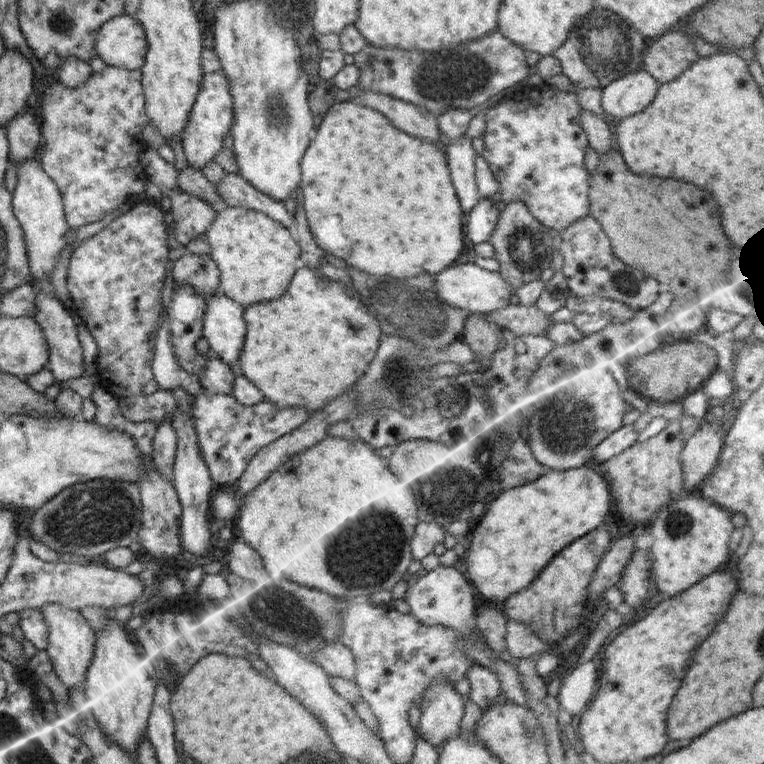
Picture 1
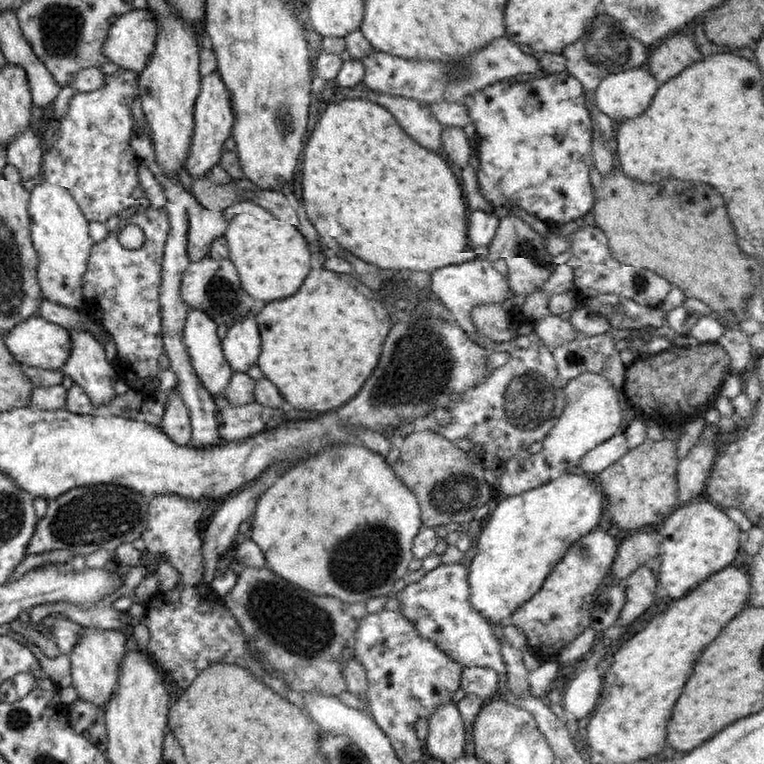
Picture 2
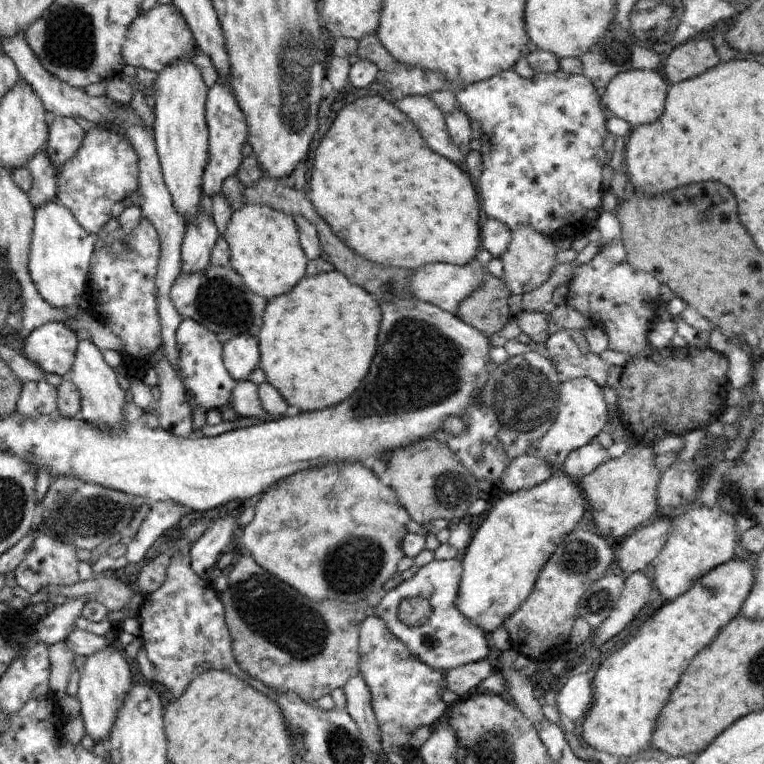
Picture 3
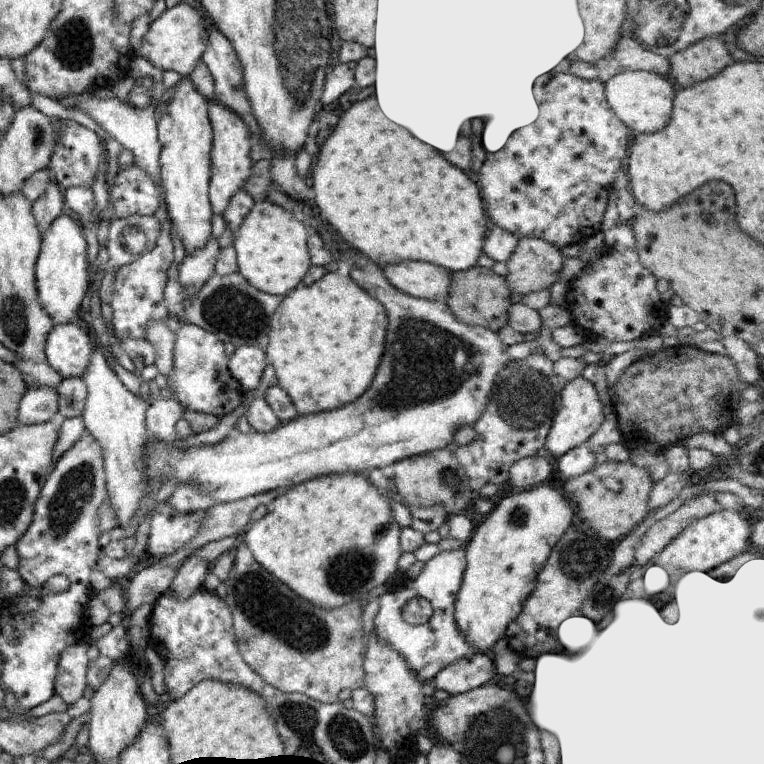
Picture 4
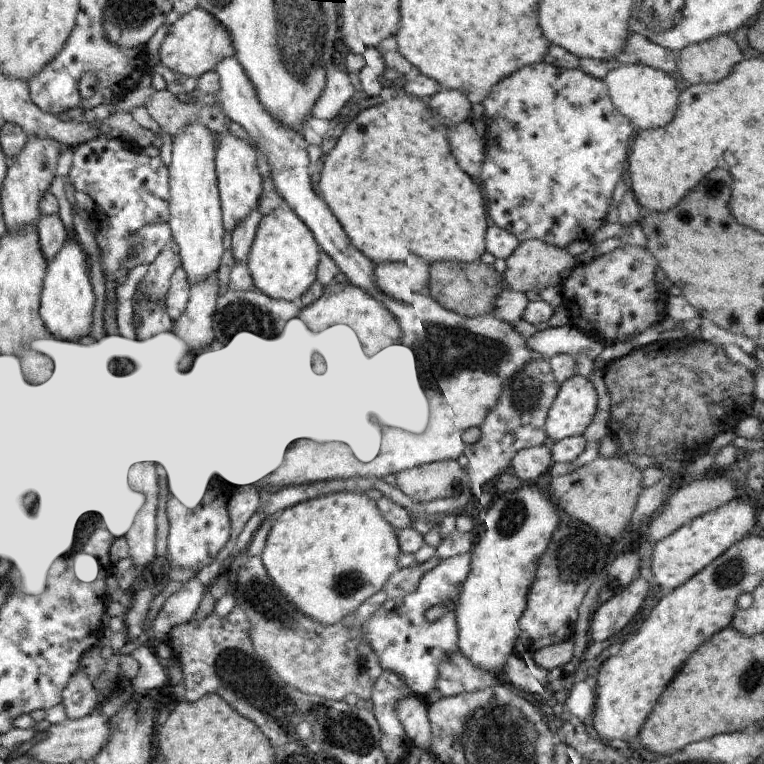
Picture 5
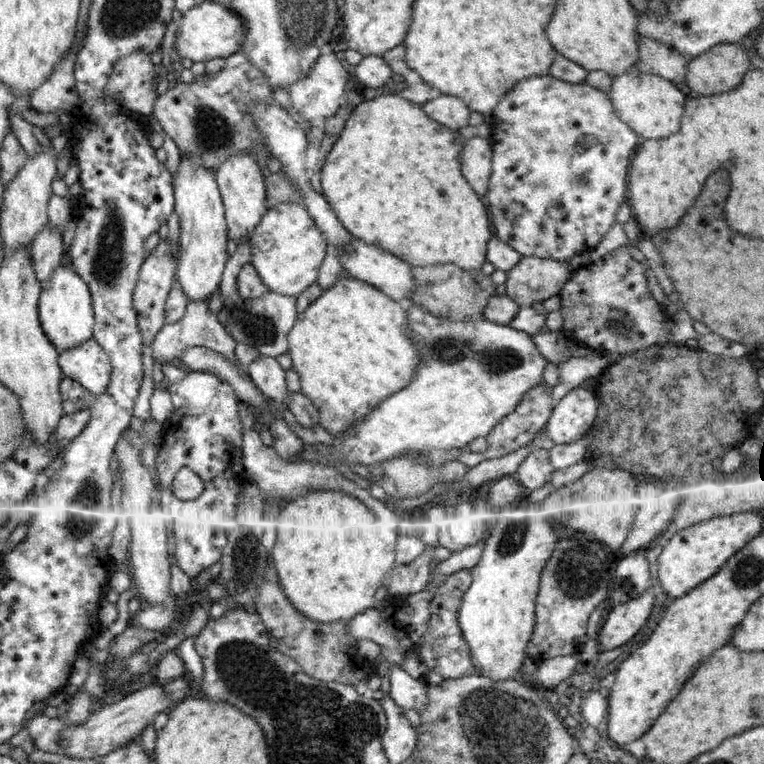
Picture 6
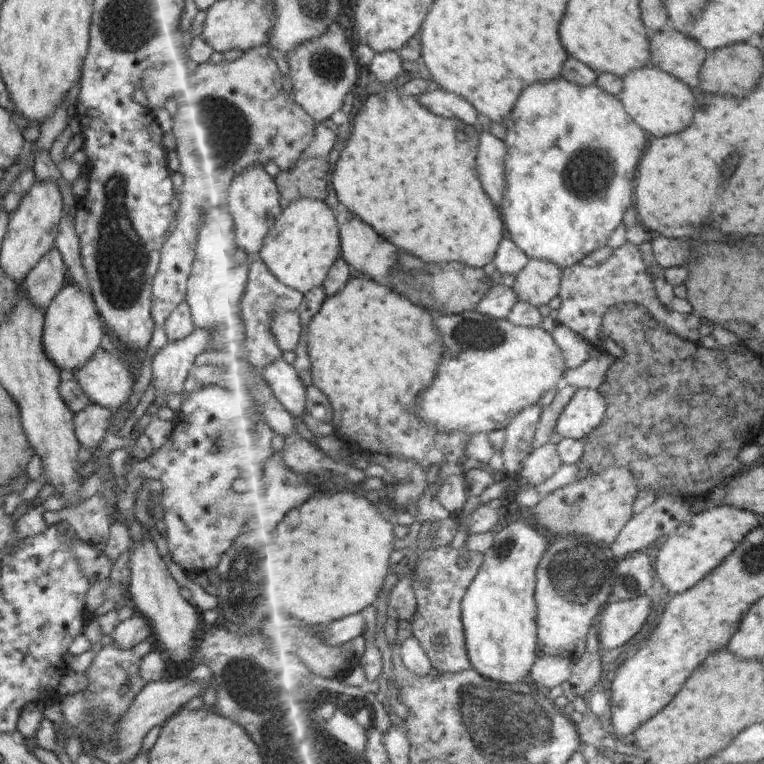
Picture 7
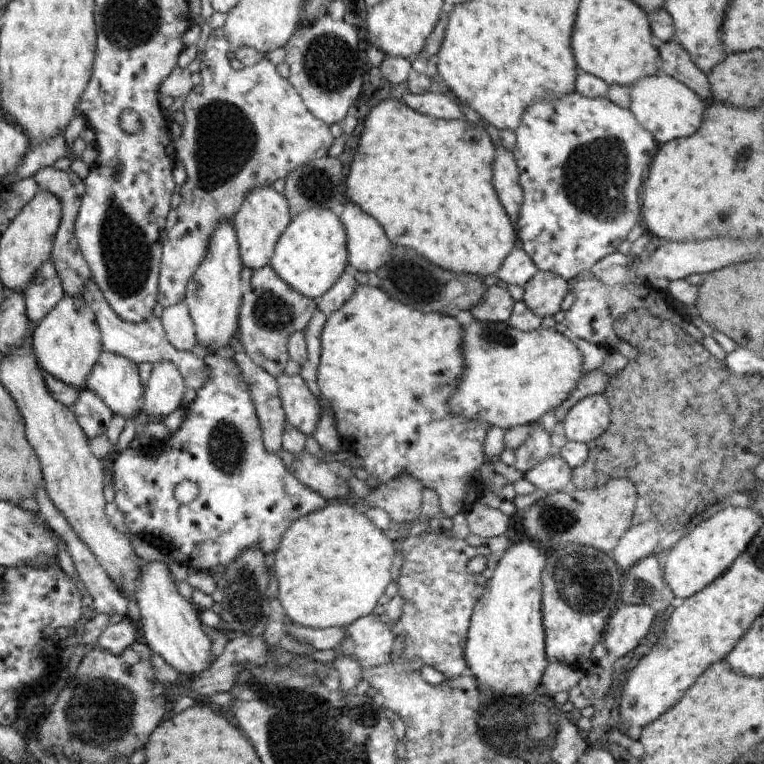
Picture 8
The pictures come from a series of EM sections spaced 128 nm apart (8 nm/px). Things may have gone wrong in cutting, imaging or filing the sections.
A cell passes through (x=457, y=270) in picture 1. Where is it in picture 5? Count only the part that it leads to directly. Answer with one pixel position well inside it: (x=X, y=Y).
(x=401, y=282)

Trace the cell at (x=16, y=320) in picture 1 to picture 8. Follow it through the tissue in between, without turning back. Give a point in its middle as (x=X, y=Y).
(x=116, y=379)

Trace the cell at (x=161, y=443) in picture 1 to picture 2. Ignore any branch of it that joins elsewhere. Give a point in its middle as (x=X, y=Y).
(x=177, y=424)

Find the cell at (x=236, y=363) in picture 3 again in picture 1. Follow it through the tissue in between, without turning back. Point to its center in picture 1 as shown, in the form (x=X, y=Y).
(x=224, y=327)

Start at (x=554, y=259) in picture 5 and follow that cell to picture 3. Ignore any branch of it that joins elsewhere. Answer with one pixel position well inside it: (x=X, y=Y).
(x=531, y=259)

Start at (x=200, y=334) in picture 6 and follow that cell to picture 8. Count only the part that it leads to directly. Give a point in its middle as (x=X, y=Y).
(x=164, y=394)

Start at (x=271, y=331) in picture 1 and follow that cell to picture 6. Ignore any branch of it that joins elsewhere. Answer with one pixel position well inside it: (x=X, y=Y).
(x=352, y=348)

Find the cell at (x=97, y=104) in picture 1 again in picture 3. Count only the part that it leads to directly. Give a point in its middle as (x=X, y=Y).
(x=93, y=185)

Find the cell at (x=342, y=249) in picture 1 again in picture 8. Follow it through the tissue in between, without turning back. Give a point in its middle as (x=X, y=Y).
(x=429, y=181)

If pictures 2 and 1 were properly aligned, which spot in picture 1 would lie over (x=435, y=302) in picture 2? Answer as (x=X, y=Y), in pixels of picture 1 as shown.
(x=423, y=303)

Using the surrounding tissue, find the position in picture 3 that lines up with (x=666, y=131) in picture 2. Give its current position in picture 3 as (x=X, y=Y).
(x=674, y=132)

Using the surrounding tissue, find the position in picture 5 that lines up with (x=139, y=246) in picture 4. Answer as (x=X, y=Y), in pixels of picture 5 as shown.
(x=141, y=253)

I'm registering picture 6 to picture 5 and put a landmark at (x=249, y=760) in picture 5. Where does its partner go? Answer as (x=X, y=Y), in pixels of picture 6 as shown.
(x=251, y=753)

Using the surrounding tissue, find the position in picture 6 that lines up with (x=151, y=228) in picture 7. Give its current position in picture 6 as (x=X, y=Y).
(x=146, y=224)

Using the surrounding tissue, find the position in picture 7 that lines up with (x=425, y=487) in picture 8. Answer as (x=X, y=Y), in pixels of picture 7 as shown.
(x=424, y=483)

